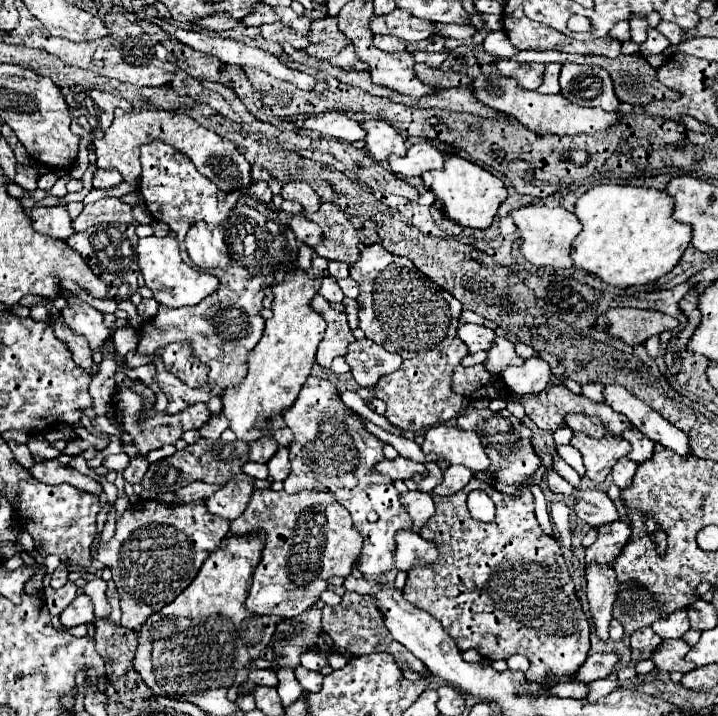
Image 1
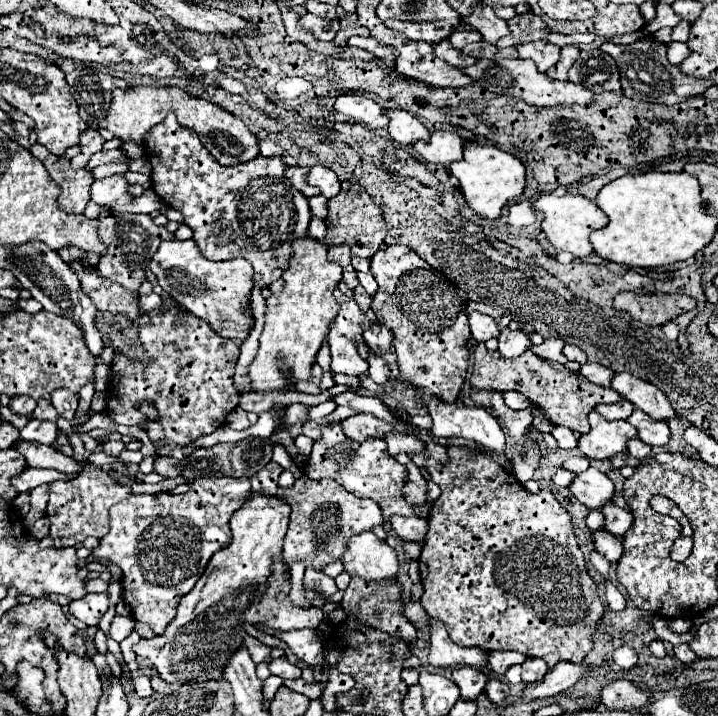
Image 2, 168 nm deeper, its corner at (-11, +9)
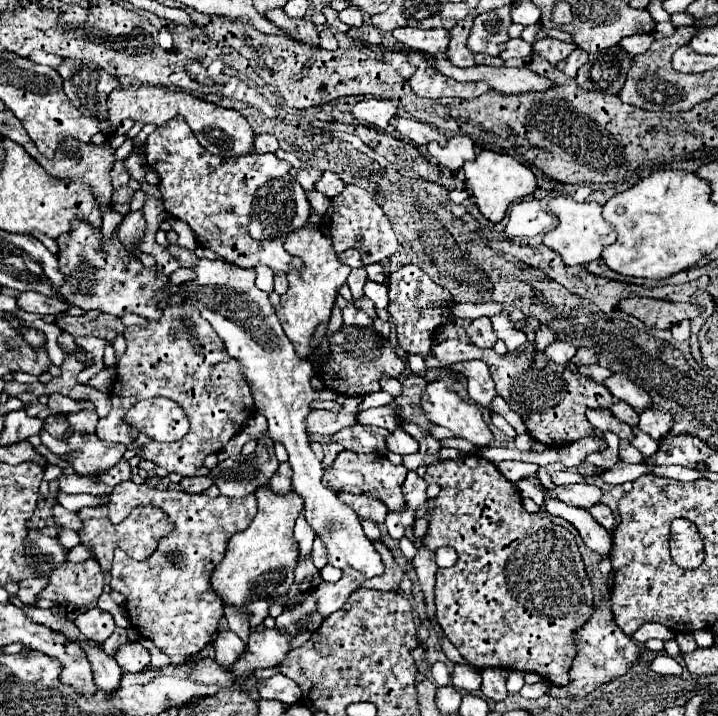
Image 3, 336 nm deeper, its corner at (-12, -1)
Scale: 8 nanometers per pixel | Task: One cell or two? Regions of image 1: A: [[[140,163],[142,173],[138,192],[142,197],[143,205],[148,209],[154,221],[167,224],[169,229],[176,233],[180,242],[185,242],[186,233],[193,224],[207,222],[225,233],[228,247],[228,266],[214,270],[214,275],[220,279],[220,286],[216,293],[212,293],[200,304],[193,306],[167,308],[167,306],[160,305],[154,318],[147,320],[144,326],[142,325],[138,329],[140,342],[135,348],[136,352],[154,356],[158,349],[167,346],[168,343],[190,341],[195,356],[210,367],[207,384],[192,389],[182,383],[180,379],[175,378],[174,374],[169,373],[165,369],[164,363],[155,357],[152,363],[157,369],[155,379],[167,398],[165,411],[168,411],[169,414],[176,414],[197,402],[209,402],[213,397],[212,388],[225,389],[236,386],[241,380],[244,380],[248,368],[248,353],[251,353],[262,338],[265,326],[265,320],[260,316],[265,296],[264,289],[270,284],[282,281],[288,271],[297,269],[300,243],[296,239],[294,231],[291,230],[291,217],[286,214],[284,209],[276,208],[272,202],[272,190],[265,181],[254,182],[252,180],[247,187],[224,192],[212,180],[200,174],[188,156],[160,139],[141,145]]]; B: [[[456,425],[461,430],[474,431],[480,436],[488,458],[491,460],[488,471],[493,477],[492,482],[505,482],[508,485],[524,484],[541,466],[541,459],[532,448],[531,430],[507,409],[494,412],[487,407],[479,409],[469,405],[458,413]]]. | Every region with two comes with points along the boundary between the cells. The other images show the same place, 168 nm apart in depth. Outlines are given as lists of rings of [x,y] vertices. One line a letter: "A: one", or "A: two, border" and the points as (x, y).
A: one
B: one

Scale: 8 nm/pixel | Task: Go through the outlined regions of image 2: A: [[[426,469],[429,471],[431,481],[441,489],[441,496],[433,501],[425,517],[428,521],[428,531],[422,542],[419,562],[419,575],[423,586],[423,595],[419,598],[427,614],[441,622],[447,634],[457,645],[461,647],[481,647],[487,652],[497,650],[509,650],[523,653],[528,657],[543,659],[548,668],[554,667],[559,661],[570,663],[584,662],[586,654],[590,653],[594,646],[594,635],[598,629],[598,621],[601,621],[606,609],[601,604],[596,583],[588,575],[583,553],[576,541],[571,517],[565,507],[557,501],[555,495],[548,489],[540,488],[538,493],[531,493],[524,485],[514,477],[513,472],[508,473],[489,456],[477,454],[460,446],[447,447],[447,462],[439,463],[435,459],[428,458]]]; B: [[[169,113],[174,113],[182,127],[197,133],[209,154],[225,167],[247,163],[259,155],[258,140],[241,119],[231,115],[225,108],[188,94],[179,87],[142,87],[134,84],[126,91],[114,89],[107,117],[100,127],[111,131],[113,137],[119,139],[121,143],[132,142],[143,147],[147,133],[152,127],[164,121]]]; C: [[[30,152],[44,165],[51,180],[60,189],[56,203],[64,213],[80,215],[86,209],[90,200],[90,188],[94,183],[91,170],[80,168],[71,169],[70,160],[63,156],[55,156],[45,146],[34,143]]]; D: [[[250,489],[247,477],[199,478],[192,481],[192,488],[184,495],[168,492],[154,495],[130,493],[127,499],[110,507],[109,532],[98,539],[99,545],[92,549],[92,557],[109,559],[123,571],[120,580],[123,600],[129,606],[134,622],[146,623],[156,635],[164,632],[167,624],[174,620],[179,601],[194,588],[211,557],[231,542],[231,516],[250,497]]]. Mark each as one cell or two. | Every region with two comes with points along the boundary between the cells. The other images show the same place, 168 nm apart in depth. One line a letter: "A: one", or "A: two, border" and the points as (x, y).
A: one
B: one
C: one
D: one

